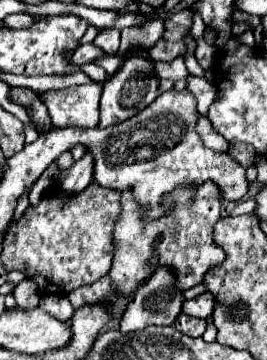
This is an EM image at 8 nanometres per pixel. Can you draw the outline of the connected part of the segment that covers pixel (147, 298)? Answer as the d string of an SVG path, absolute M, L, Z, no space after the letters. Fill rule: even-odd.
M162 268L146 288L138 290L120 320L122 332L142 330L150 324L168 326L180 314L184 296L182 290L170 288L170 272Z

